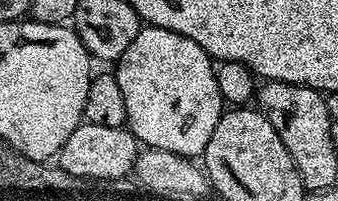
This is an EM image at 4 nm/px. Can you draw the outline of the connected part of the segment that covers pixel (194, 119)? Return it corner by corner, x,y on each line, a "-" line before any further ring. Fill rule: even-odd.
144,27
136,35
136,39
132,39
132,43
128,43
128,51
124,51
124,55
116,62
116,76
120,83
120,91
124,94
124,107
126,108
126,125
128,126
134,138
143,146
151,149
159,149
160,151
172,151
176,155
184,155
191,159
198,159
203,156
208,147
208,139
212,139
212,131
216,131
216,123
220,123
224,112
224,102
220,95
220,87
218,86
218,74
216,65
212,58
204,52
192,39
188,39
184,35
180,35
176,31
168,31
167,29
156,29
153,27

